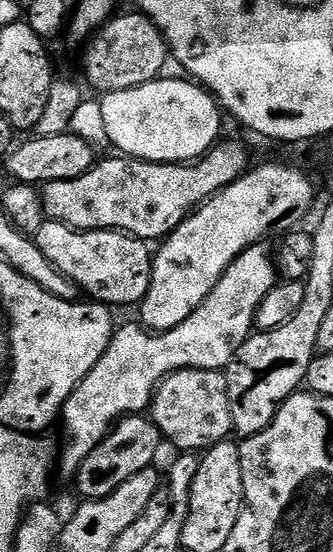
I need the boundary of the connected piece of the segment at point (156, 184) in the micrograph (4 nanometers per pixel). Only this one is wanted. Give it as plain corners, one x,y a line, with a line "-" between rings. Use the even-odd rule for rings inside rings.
224,140
214,144
213,149
200,160
188,164
160,164
132,158
102,159
94,164
90,172
79,178
56,180
44,185
41,204
45,208
46,217
63,222
68,228
75,228
79,232
127,232
146,242
164,241
206,200
212,199
249,171
251,161
248,150
237,140

